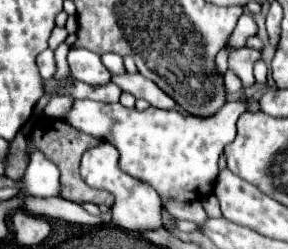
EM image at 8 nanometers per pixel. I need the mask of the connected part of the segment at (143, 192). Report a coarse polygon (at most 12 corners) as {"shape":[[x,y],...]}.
{"shape":[[110,143],[82,155],[80,175],[114,195],[112,225],[162,225],[152,185],[124,173]]}

